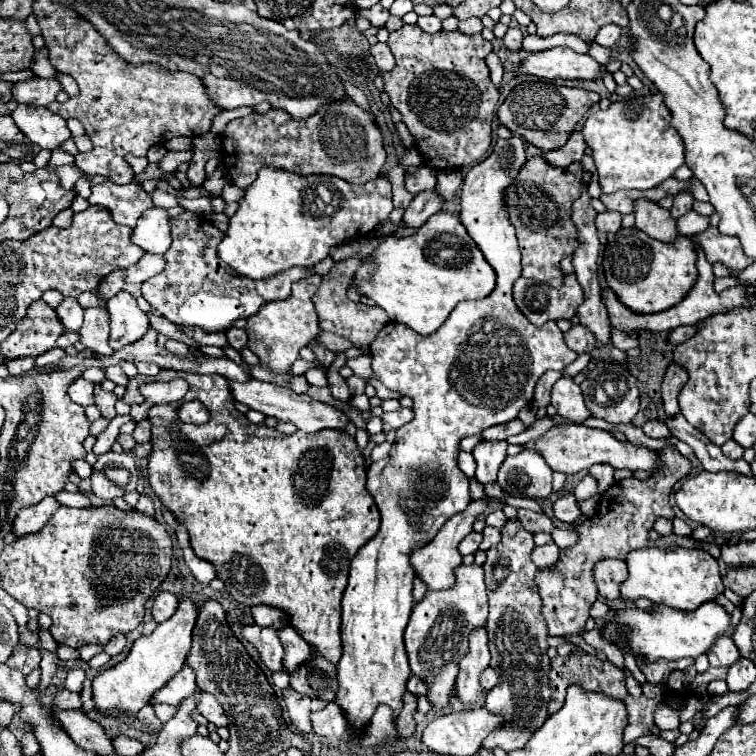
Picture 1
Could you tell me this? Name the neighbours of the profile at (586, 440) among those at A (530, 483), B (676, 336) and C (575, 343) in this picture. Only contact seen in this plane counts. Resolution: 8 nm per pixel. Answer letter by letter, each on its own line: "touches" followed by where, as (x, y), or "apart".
A: touches (541, 456)
B: apart
C: apart

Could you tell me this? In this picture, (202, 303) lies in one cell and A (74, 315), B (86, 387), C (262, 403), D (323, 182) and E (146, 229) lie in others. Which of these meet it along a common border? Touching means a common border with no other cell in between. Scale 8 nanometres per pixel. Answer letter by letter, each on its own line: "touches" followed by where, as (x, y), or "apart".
A: apart
B: apart
C: apart
D: touches (246, 276)
E: touches (170, 235)

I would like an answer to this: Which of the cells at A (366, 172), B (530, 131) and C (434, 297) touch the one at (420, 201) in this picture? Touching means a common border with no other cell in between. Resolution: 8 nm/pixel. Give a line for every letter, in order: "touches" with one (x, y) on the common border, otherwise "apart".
A: apart
B: apart
C: touches (428, 218)

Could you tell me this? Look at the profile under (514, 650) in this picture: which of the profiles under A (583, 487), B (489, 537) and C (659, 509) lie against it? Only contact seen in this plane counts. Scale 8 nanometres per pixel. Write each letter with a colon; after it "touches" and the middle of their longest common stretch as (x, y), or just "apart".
A: apart
B: touches (498, 542)
C: touches (540, 601)

